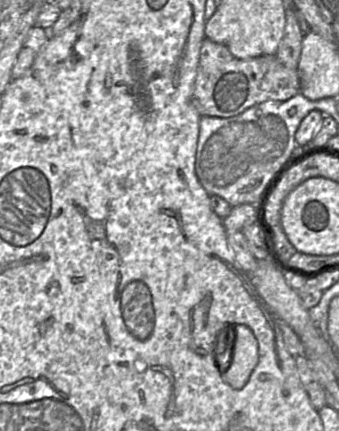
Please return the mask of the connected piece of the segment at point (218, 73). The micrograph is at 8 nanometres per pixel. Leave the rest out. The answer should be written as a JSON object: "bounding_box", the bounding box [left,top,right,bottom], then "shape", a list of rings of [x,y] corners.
{"bounding_box":[192,40,299,118],"shape":[[[203,40],[192,94],[192,104],[200,116],[228,118],[268,100],[286,101],[299,92],[298,70],[285,67],[276,55],[239,59],[226,46]]]}

